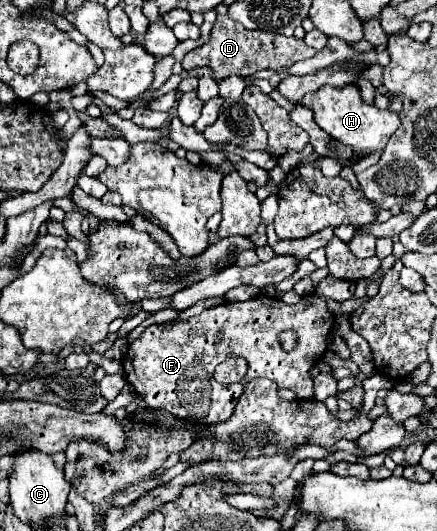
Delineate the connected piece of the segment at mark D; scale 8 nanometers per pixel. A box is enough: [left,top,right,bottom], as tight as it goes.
[183,16,315,78]

